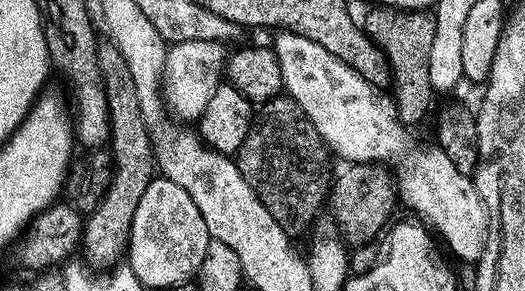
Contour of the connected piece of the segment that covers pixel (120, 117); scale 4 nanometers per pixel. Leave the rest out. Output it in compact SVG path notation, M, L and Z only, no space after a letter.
M104 38L101 39L97 46L97 60L98 66L101 68L101 78L104 81L104 92L106 102L108 103L108 112L109 112L109 123L111 124L111 141L110 149L110 160L114 167L111 169L111 180L108 183L108 189L104 193L104 197L100 201L100 205L93 211L84 221L84 230L83 230L83 250L88 257L86 257L87 263L91 265L93 269L96 270L111 270L121 263L122 257L127 253L128 250L128 241L131 238L131 223L134 220L134 210L137 209L138 202L141 201L142 194L145 193L147 186L152 181L153 177L157 175L158 172L158 160L154 155L154 144L152 148L152 136L150 133L150 125L144 121L144 115L142 114L142 106L138 106L138 94L134 87L134 77L130 74L130 66L126 66L126 58L122 58L122 54L118 50L118 46L114 43L113 40Z

